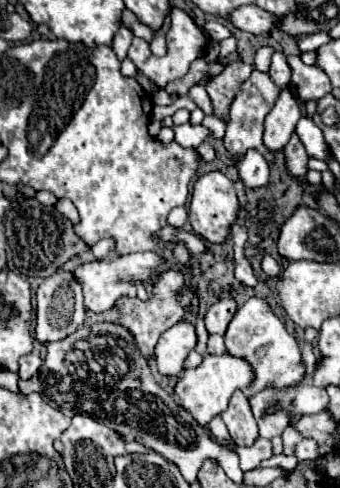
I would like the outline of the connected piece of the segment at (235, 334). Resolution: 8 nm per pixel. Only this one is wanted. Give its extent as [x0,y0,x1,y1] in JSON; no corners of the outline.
[226,298,302,396]

